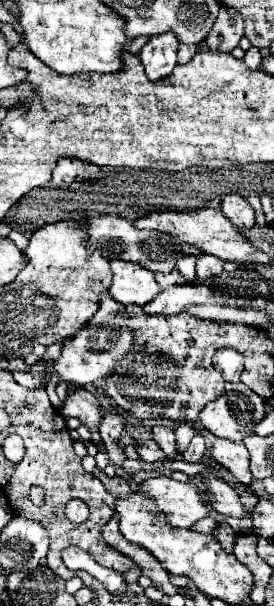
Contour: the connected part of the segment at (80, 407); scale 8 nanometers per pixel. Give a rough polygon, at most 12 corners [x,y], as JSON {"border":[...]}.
{"border":[[84,387],[68,393],[60,413],[78,417],[100,441],[102,417],[94,393]]}

